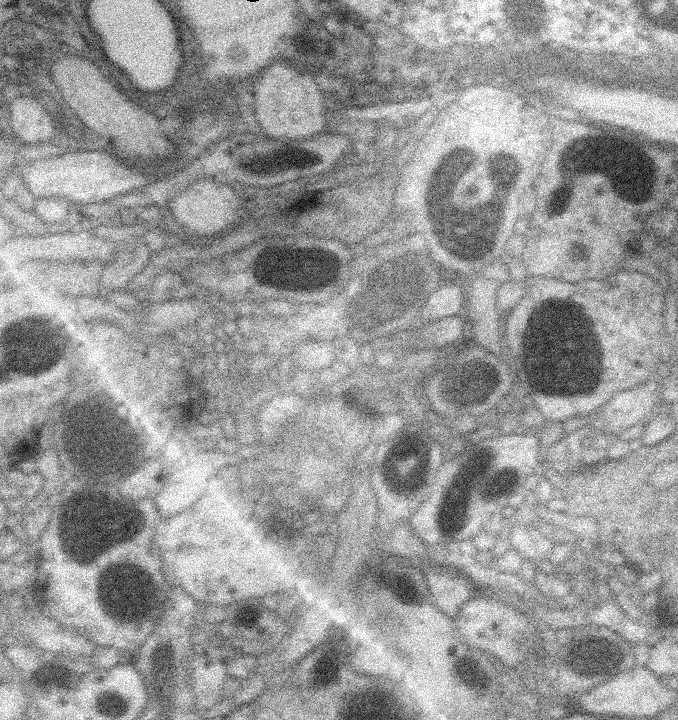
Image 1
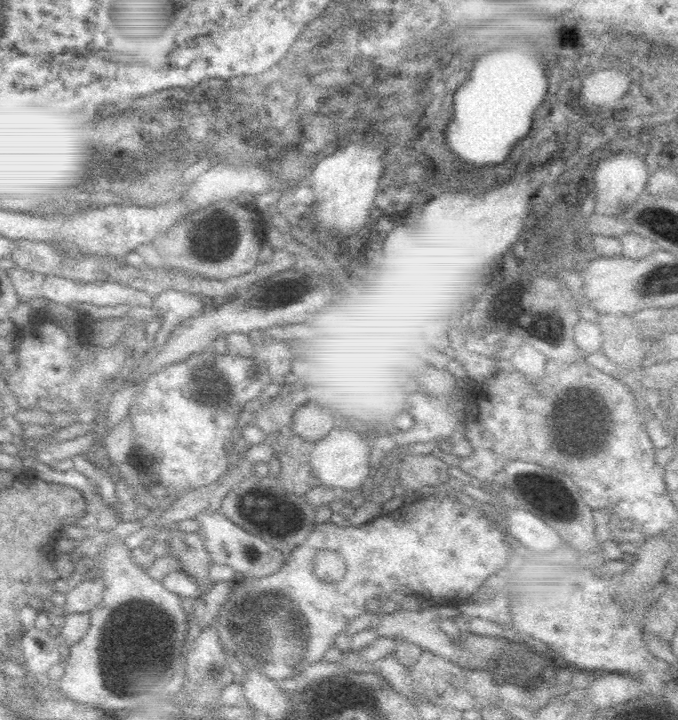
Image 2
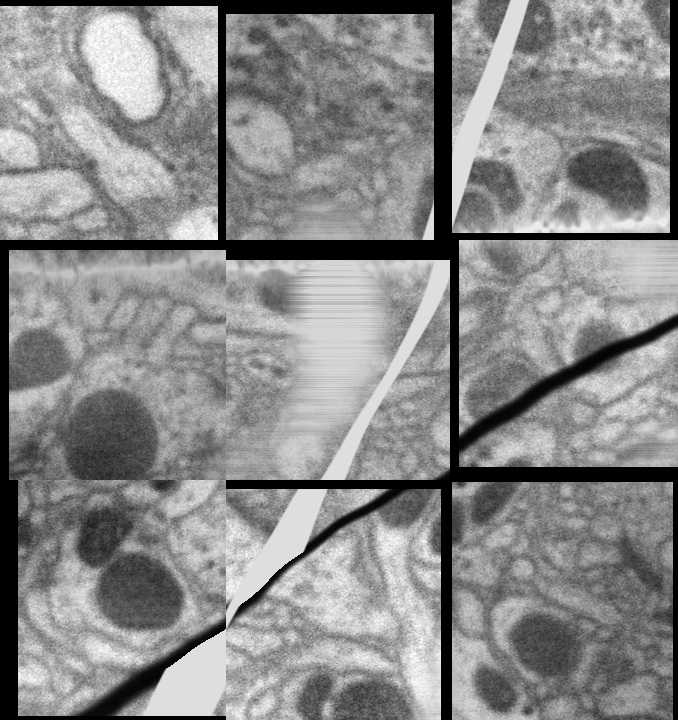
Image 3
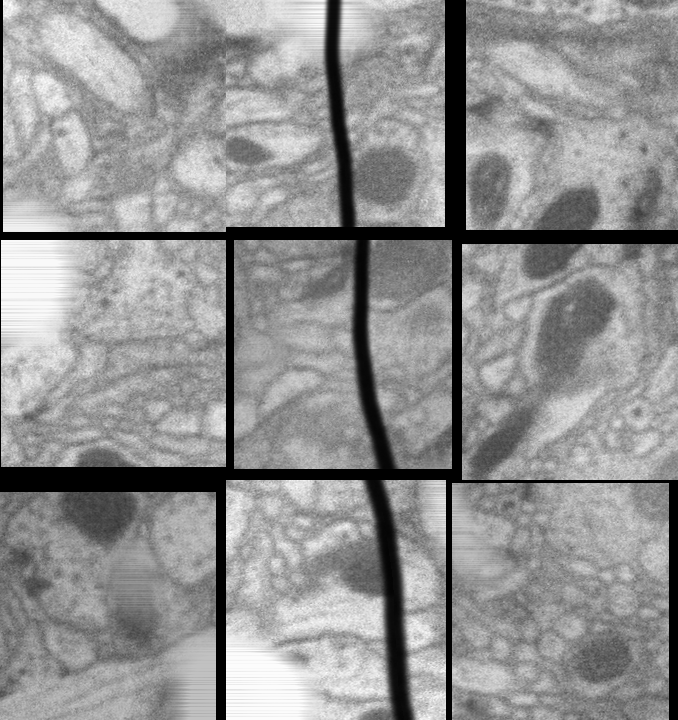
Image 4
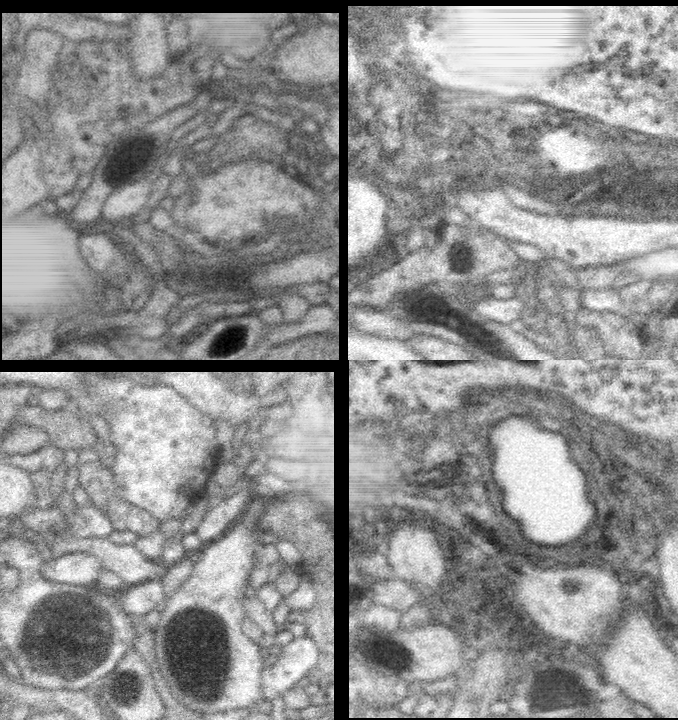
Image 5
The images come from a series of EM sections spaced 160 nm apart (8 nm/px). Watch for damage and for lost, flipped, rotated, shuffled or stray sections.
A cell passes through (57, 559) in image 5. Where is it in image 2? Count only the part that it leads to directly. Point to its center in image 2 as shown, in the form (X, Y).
(227, 545)

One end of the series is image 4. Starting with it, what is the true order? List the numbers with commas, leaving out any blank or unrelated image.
4, 1, 3, 2, 5

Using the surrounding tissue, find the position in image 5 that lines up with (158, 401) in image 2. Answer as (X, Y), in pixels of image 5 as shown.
(175, 412)

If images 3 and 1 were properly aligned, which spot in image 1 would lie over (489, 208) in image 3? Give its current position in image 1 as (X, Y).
(486, 194)

